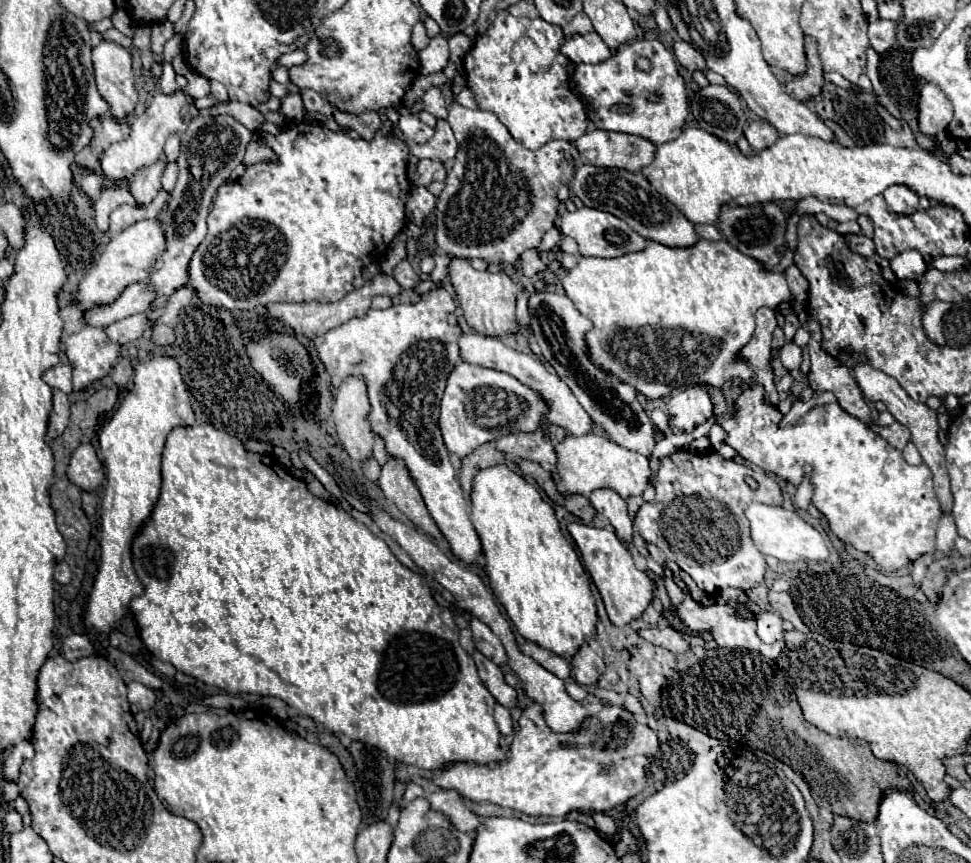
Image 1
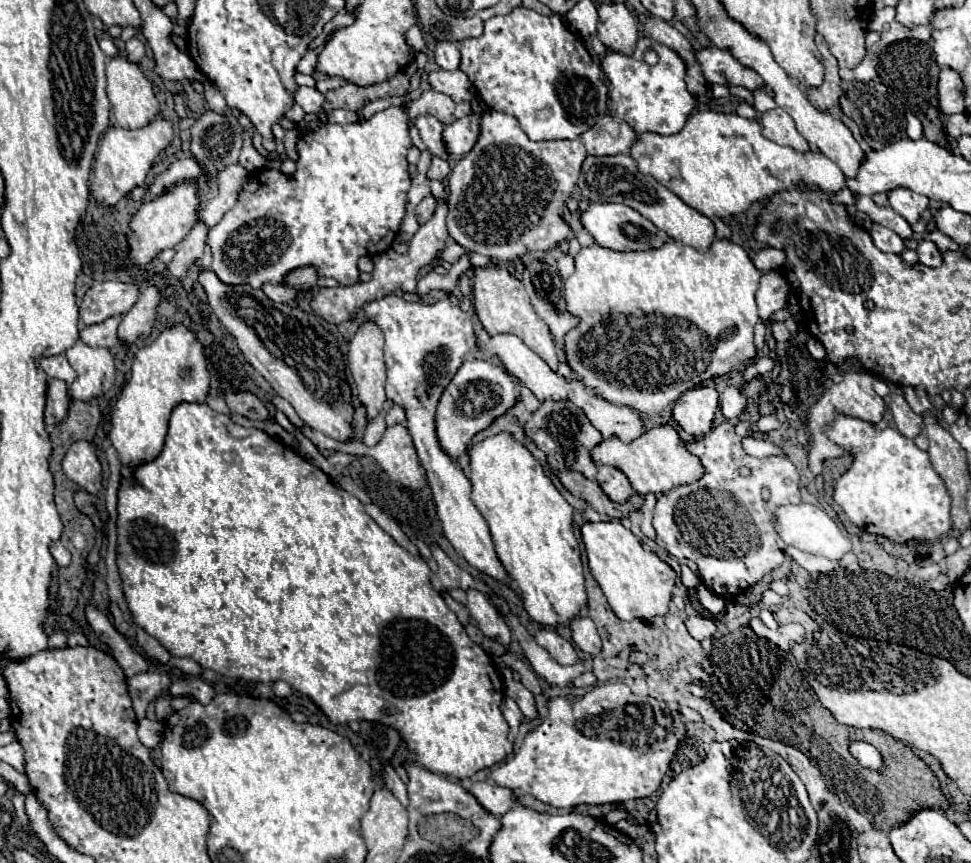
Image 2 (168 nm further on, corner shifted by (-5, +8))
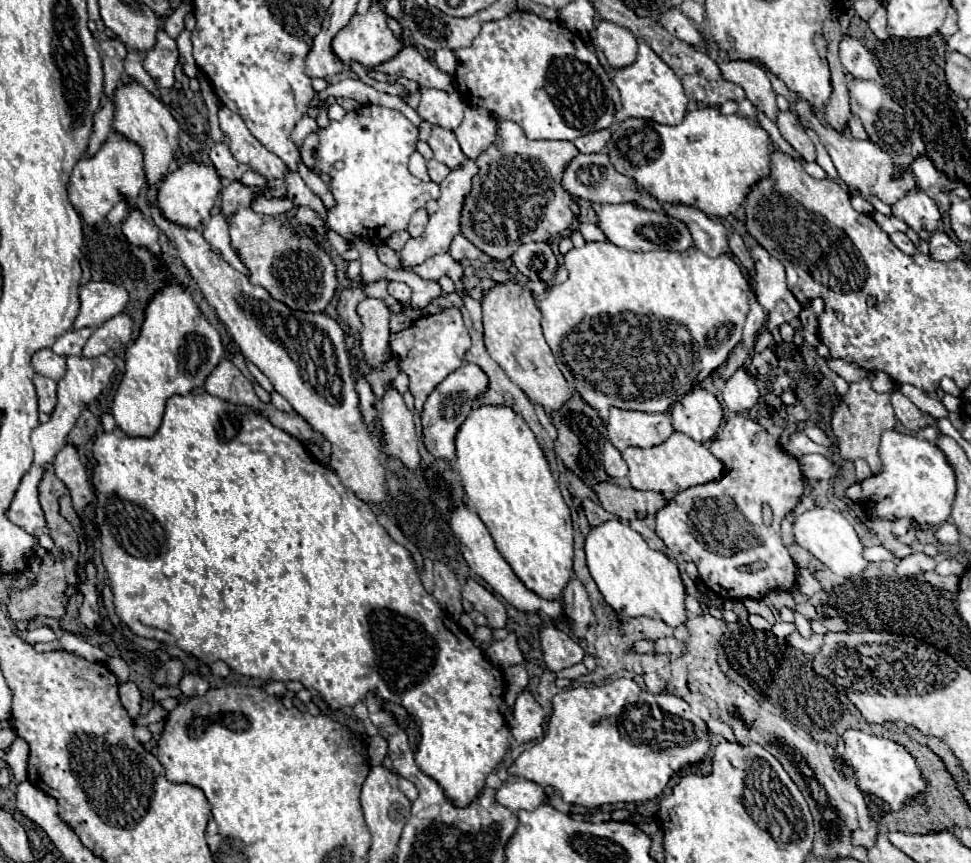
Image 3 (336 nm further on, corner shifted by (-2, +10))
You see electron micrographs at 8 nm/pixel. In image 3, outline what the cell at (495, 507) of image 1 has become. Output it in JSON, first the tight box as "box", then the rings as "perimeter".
{"box":[455,404,573,598],"perimeter":[[[483,404],[459,426],[455,446],[455,468],[467,500],[489,528],[503,558],[537,596],[559,598],[573,572],[571,514],[527,422],[513,408]]]}

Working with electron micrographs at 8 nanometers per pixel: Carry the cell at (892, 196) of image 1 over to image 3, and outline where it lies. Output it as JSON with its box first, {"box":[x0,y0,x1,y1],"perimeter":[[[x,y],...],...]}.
{"box":[891,192,941,232],"perimeter":[[[909,192],[897,204],[891,206],[893,216],[903,220],[913,230],[933,232],[941,220],[935,200],[931,200],[925,192]]]}

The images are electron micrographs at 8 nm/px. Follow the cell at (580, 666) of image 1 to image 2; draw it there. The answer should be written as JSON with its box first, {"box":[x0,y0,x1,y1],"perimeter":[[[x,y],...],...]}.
{"box":[570,616,602,654],"perimeter":[[[578,616],[570,622],[570,630],[572,630],[572,640],[576,642],[576,646],[582,650],[582,652],[588,652],[588,654],[600,654],[602,650],[602,644],[600,644],[600,636],[596,632],[596,626],[594,622],[588,618],[588,616]]]}

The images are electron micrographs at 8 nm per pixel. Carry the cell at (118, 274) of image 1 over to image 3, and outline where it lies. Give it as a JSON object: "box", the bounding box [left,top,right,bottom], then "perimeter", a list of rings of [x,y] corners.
{"box":[155,162,221,228],"perimeter":[[[185,162],[177,170],[169,172],[165,180],[159,184],[159,194],[155,204],[161,208],[167,220],[187,228],[195,228],[211,214],[211,208],[219,192],[221,192],[221,176],[213,166],[199,162]]]}

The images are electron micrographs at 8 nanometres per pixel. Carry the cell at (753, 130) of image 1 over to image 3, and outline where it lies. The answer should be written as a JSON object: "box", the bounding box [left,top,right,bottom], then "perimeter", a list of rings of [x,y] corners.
{"box":[777,112,817,162],"perimeter":[[[779,112],[777,128],[779,128],[781,136],[783,136],[807,162],[815,162],[815,158],[817,158],[815,146],[813,146],[811,138],[807,136],[807,132],[803,130],[801,122],[799,122],[791,112]]]}

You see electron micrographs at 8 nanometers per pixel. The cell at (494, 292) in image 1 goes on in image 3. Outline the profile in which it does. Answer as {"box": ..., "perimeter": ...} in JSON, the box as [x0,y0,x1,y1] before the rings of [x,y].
{"box":[483,282,571,416],"perimeter":[[[515,282],[499,284],[483,298],[483,326],[485,348],[503,372],[529,396],[531,402],[541,404],[547,416],[571,400],[571,388],[559,372],[549,344],[541,332],[541,312],[531,292]]]}

